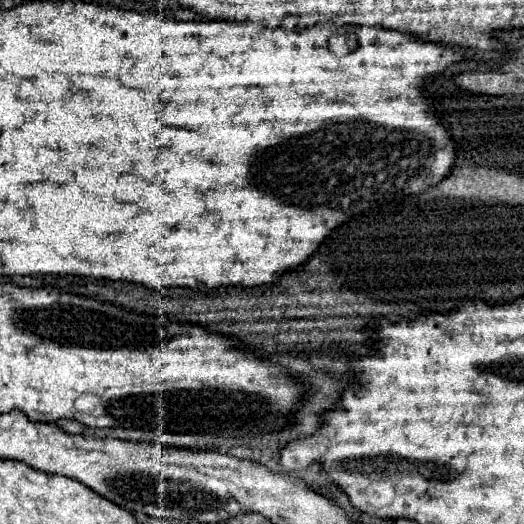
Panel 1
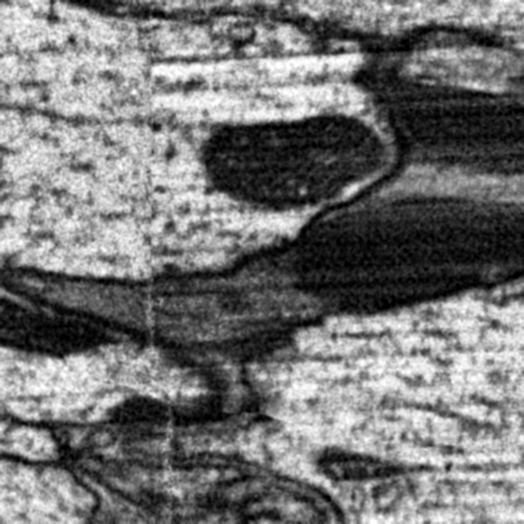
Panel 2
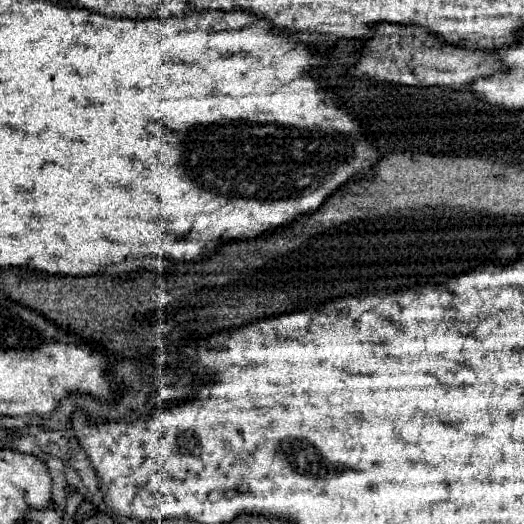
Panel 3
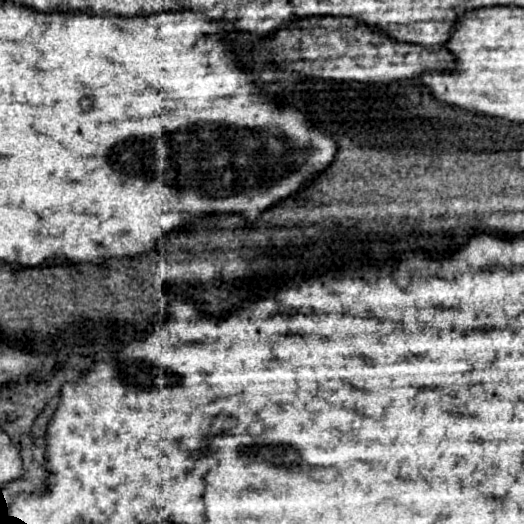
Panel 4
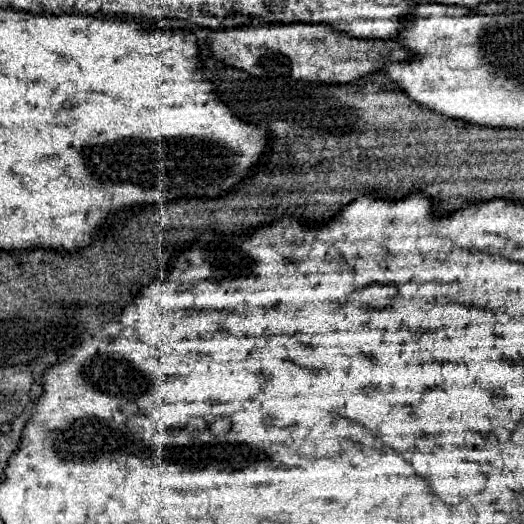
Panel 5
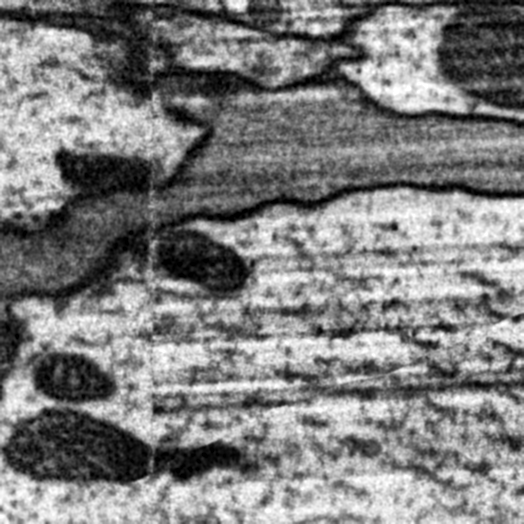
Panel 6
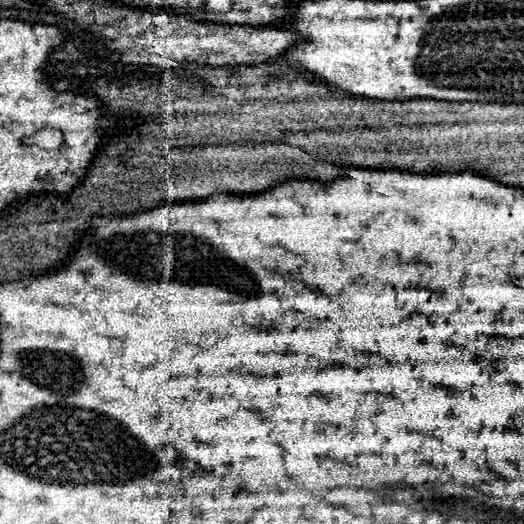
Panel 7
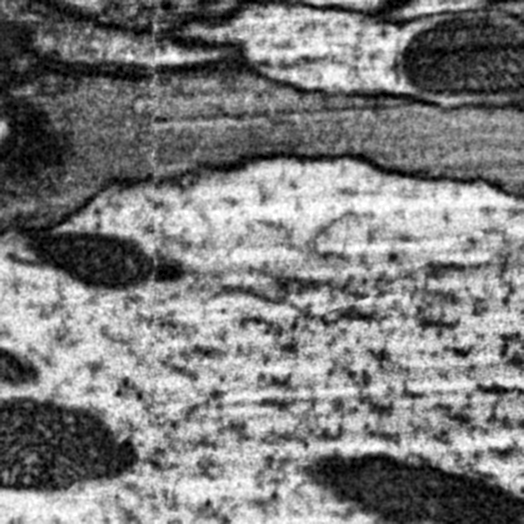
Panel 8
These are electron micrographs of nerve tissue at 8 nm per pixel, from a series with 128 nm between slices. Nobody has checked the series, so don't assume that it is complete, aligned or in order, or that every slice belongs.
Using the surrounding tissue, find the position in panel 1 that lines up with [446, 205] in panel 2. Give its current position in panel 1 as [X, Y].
[456, 206]

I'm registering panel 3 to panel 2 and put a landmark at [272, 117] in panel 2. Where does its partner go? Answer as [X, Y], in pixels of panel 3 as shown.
[282, 118]

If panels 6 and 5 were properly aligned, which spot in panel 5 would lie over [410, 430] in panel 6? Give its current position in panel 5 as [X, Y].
[402, 434]

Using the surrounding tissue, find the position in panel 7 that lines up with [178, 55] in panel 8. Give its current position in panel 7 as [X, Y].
[178, 47]

